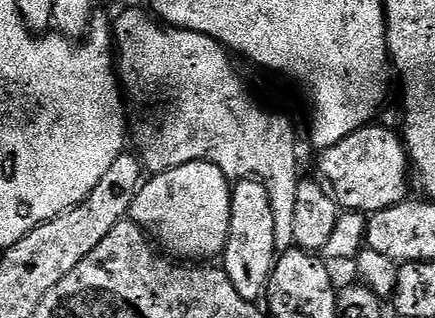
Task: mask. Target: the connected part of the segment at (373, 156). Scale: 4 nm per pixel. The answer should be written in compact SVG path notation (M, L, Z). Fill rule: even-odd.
M367 125L356 129L344 141L325 148L318 159L318 171L327 179L339 208L350 213L373 213L404 202L411 194L412 162L403 136L390 127Z

